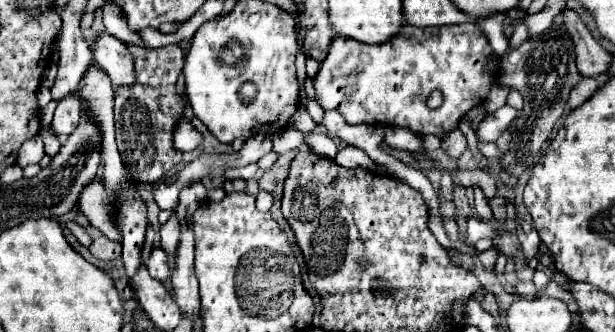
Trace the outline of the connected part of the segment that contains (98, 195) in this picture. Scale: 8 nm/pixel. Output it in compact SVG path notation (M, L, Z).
M100 175L94 179L94 183L84 189L78 205L82 209L82 213L88 217L90 225L100 229L108 239L112 241L120 241L120 233L116 233L116 229L112 229L112 219L108 217L108 207L106 207L106 197L104 197L104 187L100 185Z

